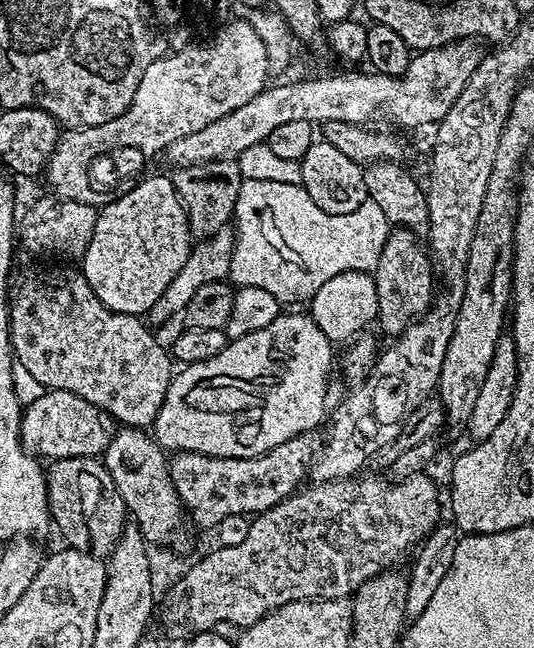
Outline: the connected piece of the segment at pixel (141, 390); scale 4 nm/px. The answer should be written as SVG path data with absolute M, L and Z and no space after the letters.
M44 268L41 272L32 272L20 285L15 285L14 291L10 296L10 311L8 314L8 338L12 341L12 354L15 363L26 366L28 373L36 378L46 390L57 388L58 390L70 390L78 394L78 398L86 398L94 407L102 412L108 413L113 421L130 428L147 429L155 425L156 415L166 398L166 390L170 386L174 375L174 361L170 355L169 349L164 348L158 341L152 337L153 329L145 324L145 321L138 316L122 314L121 312L112 312L100 301L94 294L90 282L86 282L83 271L76 268Z

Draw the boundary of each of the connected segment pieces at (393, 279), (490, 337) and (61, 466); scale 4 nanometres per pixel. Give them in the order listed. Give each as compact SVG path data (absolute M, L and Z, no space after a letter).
M393 227L386 238L386 244L382 246L382 254L378 258L374 269L377 286L377 310L381 317L408 316L407 318L419 318L432 308L434 299L434 269L425 247L421 243L420 245L416 244L416 240L418 240L417 233L410 231L409 228Z
M466 270L466 290L454 322L454 334L446 346L438 399L447 423L464 426L474 402L482 396L480 387L488 380L500 335L506 332L506 313L512 298L512 270Z
M94 456L53 460L47 465L44 481L48 491L48 514L54 528L60 531L63 543L107 561L124 532L126 509L114 486L114 478L110 478L103 463Z

